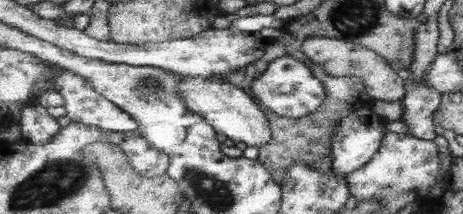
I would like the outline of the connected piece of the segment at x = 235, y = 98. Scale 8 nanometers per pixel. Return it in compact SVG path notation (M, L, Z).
M183 77L178 95L189 108L195 111L216 129L234 142L242 141L247 146L260 148L271 141L271 127L265 111L238 86L214 78Z

